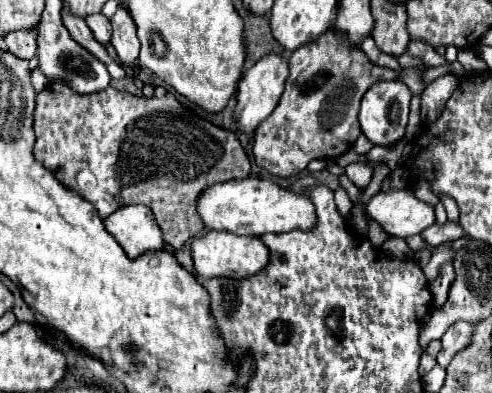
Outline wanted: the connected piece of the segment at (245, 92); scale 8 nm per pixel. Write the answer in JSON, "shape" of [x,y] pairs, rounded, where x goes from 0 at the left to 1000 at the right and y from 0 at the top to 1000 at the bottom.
{"shape":[[[547,137],[547,142],[530,148],[514,173],[506,173],[494,188],[494,198],[486,204],[486,219],[482,219],[482,270],[474,285],[474,305],[486,316],[490,336],[498,336],[502,346],[514,346],[522,321],[559,280],[559,270],[567,265],[567,249],[575,239],[583,193],[587,193],[583,153],[575,153],[563,137]]]}

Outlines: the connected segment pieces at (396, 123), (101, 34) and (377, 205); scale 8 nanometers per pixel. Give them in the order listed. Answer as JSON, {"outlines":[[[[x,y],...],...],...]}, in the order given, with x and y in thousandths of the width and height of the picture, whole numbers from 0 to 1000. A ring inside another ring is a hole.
{"outlines":[[[[774,204],[750,224],[750,234],[738,244],[734,280],[730,280],[730,310],[738,341],[770,372],[799,366],[819,351],[827,295],[831,295],[831,260],[835,260],[835,229],[815,204]]],[[[209,36],[177,41],[173,56],[185,71],[185,81],[189,81],[197,107],[205,107],[205,112],[222,112],[226,107],[226,56]]],[[[835,483],[762,494],[746,519],[754,560],[770,565],[791,601],[843,601],[884,570],[884,539],[872,519],[848,509]]]]}

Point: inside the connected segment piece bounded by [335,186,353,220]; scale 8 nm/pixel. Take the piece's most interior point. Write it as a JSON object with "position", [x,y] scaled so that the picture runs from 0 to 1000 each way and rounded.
{"position":[695,506]}

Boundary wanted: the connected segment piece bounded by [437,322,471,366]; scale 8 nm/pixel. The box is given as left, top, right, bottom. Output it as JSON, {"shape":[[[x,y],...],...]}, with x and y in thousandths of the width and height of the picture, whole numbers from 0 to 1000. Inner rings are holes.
{"shape":[[[925,819],[925,824],[917,824],[917,835],[909,835],[909,845],[896,860],[900,885],[888,901],[892,931],[909,931],[921,916],[921,906],[933,891],[941,891],[941,880],[953,875],[953,860],[957,860],[957,830],[949,819]]]}

